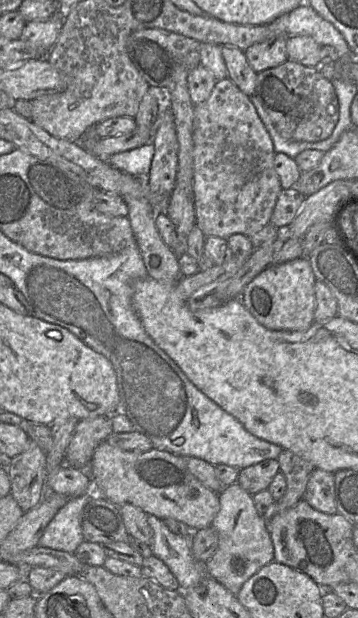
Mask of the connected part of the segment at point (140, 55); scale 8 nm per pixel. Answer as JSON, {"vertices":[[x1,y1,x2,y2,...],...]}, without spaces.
{"vertices":[[146,28,132,32,126,42,127,54,140,76,151,87,172,88,180,80,187,79,191,70,200,65,200,42,181,34,159,28]]}

